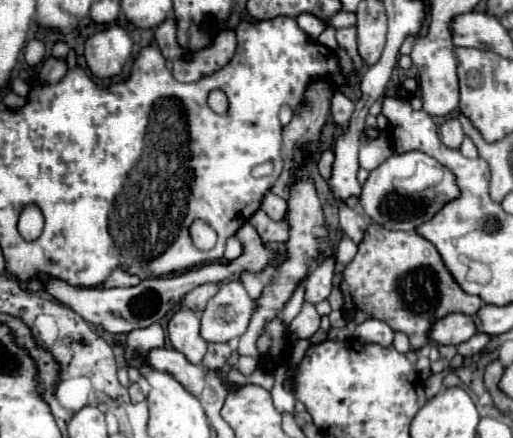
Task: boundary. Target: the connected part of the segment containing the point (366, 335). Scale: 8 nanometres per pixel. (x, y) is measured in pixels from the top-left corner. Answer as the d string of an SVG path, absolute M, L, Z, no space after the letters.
M365 320L355 328L355 338L365 344L379 344L391 346L393 344L393 330L381 320Z

